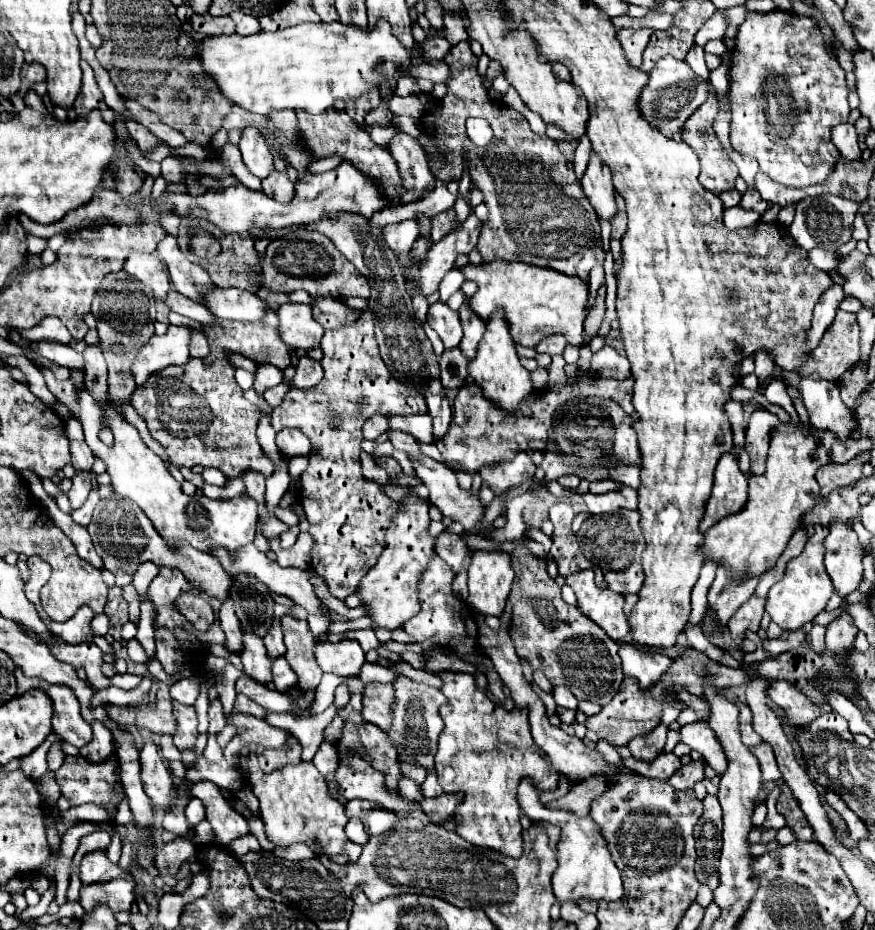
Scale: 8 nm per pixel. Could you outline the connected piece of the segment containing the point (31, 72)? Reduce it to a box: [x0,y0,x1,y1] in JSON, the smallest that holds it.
[22,63,46,83]

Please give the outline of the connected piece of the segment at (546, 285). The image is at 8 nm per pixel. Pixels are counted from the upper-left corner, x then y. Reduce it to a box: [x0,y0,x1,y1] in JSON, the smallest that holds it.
[460,261,588,347]

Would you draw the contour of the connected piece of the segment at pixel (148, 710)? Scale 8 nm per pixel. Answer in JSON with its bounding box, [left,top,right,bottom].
[110,701,176,735]

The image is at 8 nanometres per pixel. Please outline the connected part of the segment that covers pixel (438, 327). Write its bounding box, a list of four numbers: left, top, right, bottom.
[428,301,462,347]

